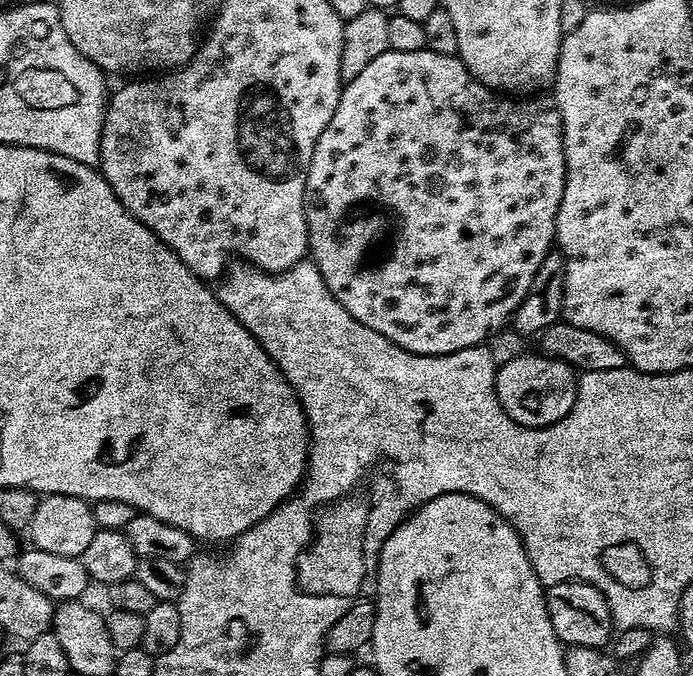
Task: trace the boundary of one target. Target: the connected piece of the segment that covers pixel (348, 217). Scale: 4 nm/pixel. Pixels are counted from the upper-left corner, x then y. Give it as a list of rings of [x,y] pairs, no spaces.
[[[389,50],[378,54],[378,58],[374,58],[374,62],[370,62],[370,66],[366,66],[366,70],[362,70],[362,74],[358,74],[358,78],[347,81],[343,85],[340,101],[334,110],[334,118],[330,118],[330,122],[326,122],[326,130],[322,130],[322,134],[314,146],[314,154],[310,158],[306,190],[304,191],[304,213],[308,223],[310,256],[311,259],[315,260],[318,270],[322,274],[326,286],[334,294],[334,298],[338,298],[338,302],[342,302],[342,306],[346,306],[346,310],[350,310],[350,314],[354,314],[354,318],[358,318],[358,322],[370,326],[370,330],[378,330],[378,334],[390,338],[390,342],[394,342],[400,348],[423,356],[441,356],[442,354],[450,354],[454,350],[483,344],[489,339],[487,336],[494,335],[503,324],[507,325],[511,321],[512,315],[516,313],[522,302],[522,298],[526,298],[526,294],[530,290],[530,282],[534,278],[538,266],[542,266],[542,258],[546,258],[553,247],[556,239],[556,215],[558,214],[558,206],[562,202],[565,174],[562,122],[560,121],[560,111],[556,109],[555,99],[551,95],[532,94],[527,98],[513,98],[508,94],[494,92],[487,88],[482,81],[475,80],[468,72],[464,61],[456,56],[447,56],[427,50],[422,52],[393,52]]]

